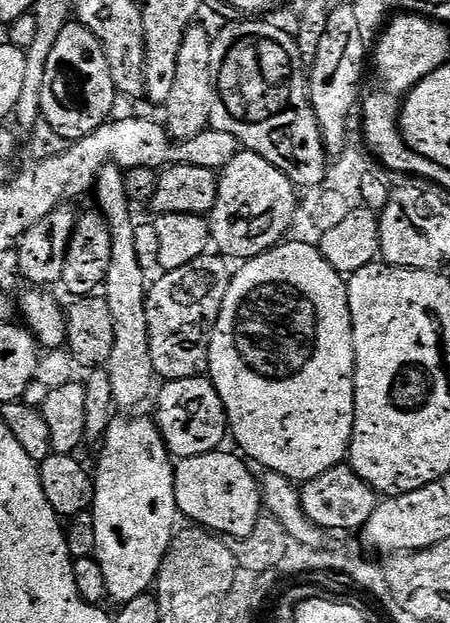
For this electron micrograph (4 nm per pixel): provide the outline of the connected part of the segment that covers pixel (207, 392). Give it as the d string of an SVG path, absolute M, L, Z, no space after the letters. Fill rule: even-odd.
M200 376L172 382L164 381L162 385L158 387L157 397L154 399L156 402L153 418L172 459L205 456L209 452L220 449L224 445L223 441L228 441L227 413L210 377Z

